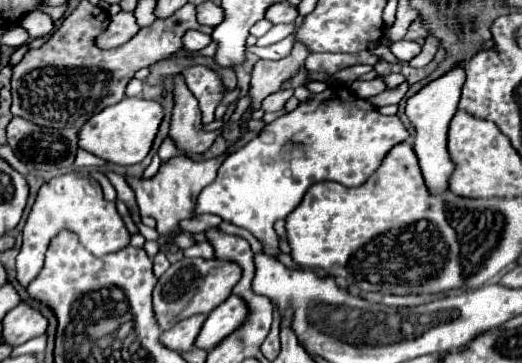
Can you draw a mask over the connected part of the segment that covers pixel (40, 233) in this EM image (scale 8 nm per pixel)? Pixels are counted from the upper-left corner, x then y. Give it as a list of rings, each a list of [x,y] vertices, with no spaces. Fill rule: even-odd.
[[[70,172],[64,176],[56,176],[38,190],[38,198],[24,226],[24,244],[16,258],[16,274],[18,274],[16,278],[24,288],[40,274],[44,266],[44,252],[48,248],[48,242],[62,228],[76,232],[80,242],[92,254],[110,254],[130,244],[130,232],[126,230],[116,210],[116,204],[104,200],[102,188],[92,176],[82,174],[82,172]]]

